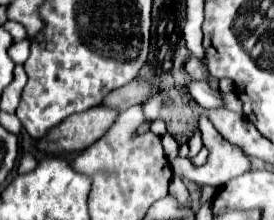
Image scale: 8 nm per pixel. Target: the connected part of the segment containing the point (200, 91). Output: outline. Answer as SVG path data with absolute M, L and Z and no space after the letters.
M190 78L188 94L190 94L202 108L220 108L220 106L222 106L222 100L220 100L218 92L214 92L204 80L194 80L194 78Z

